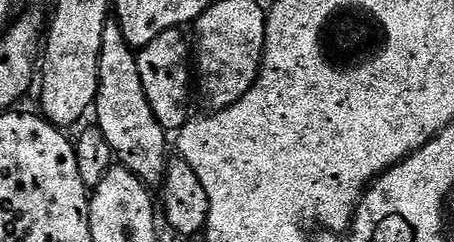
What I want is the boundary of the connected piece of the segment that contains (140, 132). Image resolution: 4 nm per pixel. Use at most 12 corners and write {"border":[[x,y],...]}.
{"border":[[110,17],[96,125],[119,166],[163,184],[170,139],[142,89],[137,52]]}

